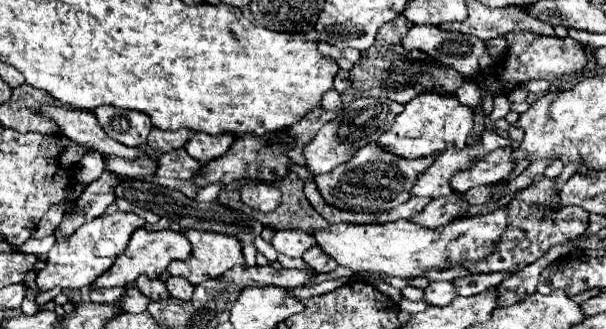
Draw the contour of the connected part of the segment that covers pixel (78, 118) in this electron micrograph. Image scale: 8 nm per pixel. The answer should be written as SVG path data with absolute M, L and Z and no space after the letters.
M42 107L42 115L56 121L62 135L72 139L74 143L92 147L100 155L114 155L114 157L128 157L128 159L146 157L146 153L138 147L126 147L120 145L118 141L112 141L112 137L108 137L104 129L100 129L100 123L96 121L94 113L68 111L60 107Z

